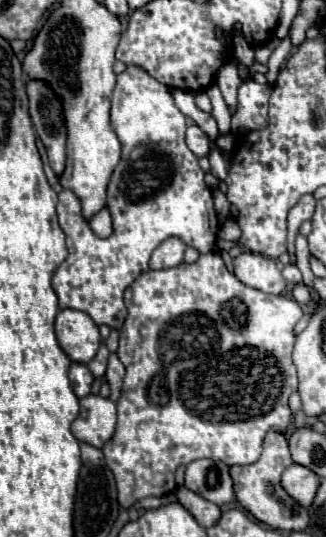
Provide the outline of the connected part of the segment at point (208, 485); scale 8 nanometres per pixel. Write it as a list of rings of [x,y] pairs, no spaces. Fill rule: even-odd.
[[[196,459],[186,465],[186,489],[194,491],[196,495],[224,505],[234,499],[232,479],[228,473],[228,465],[214,459]]]

